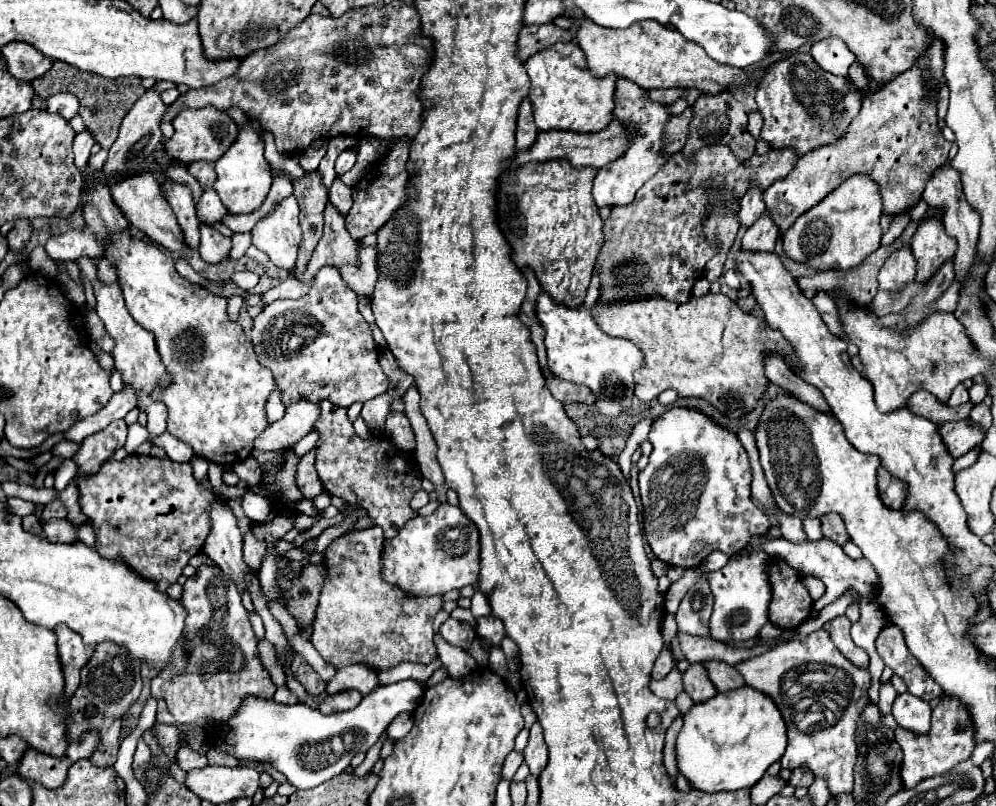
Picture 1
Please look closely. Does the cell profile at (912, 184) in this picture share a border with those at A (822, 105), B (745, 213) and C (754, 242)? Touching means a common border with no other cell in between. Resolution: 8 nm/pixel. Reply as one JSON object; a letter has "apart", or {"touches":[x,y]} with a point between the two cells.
{"A":{"touches":[842,136]},"B":{"touches":[763,201]},"C":{"touches":[773,222]}}

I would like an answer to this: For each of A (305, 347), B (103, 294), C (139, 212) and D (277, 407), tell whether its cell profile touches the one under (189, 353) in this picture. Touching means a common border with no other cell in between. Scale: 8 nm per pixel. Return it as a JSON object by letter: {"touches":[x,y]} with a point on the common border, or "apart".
{"A":{"touches":[261,365]},"B":{"touches":[156,349]},"C":{"touches":[160,246]},"D":{"touches":[266,404]}}

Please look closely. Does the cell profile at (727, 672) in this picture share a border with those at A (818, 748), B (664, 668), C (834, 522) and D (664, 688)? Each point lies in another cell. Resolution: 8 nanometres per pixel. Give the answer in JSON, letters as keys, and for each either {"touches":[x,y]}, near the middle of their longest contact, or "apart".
{"A":{"touches":[740,675]},"B":"apart","C":"apart","D":"apart"}

